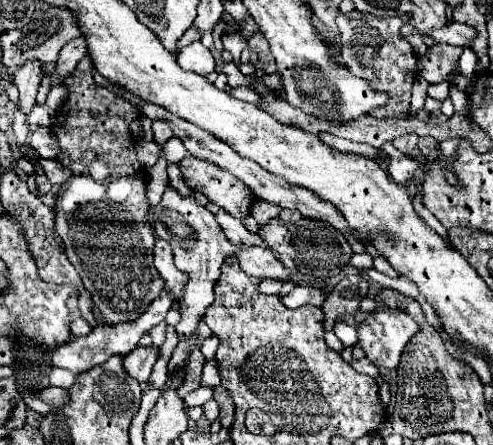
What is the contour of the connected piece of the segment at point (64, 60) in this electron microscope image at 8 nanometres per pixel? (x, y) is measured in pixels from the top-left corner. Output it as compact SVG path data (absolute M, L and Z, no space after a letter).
M83 36L67 42L67 46L63 46L63 50L59 52L59 58L57 58L57 62L55 62L55 74L57 74L61 80L65 80L67 76L73 74L77 62L79 62L83 56L87 56L87 46L85 46L85 38L83 38Z

